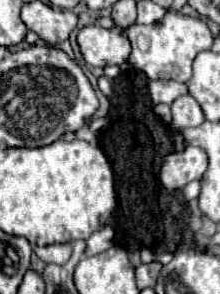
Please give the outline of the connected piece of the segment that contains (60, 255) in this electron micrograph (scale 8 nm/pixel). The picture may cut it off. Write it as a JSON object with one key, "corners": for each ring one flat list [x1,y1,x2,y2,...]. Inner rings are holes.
{"corners":[[65,242,65,244,51,244,51,246,37,248,35,252,37,252,37,256,43,256,41,260,45,260,47,264,51,264,51,262,63,264,71,256,71,244,69,242]]}

